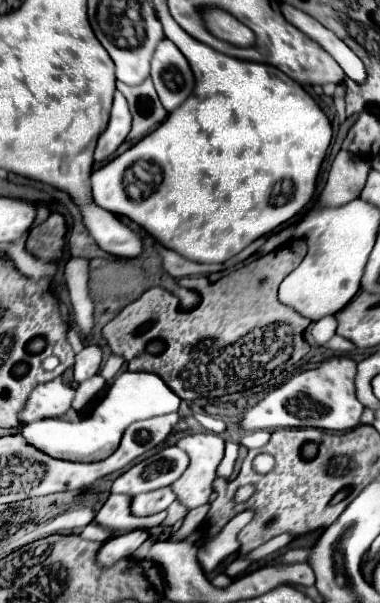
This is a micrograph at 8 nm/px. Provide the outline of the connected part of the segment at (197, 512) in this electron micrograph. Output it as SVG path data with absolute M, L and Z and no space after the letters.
M201 505L201 507L197 507L197 509L191 509L189 515L185 517L181 529L179 529L169 540L179 541L179 539L185 539L189 533L193 533L193 529L197 529L197 527L203 523L207 511L209 511L209 505Z

